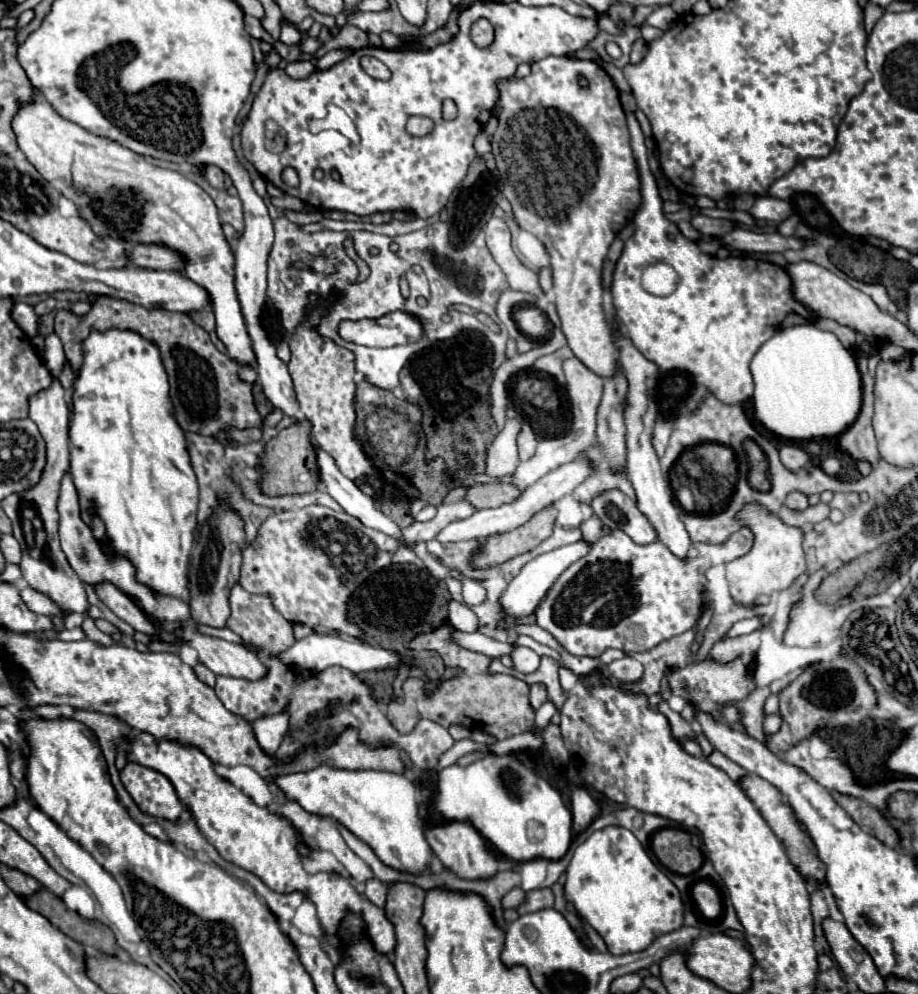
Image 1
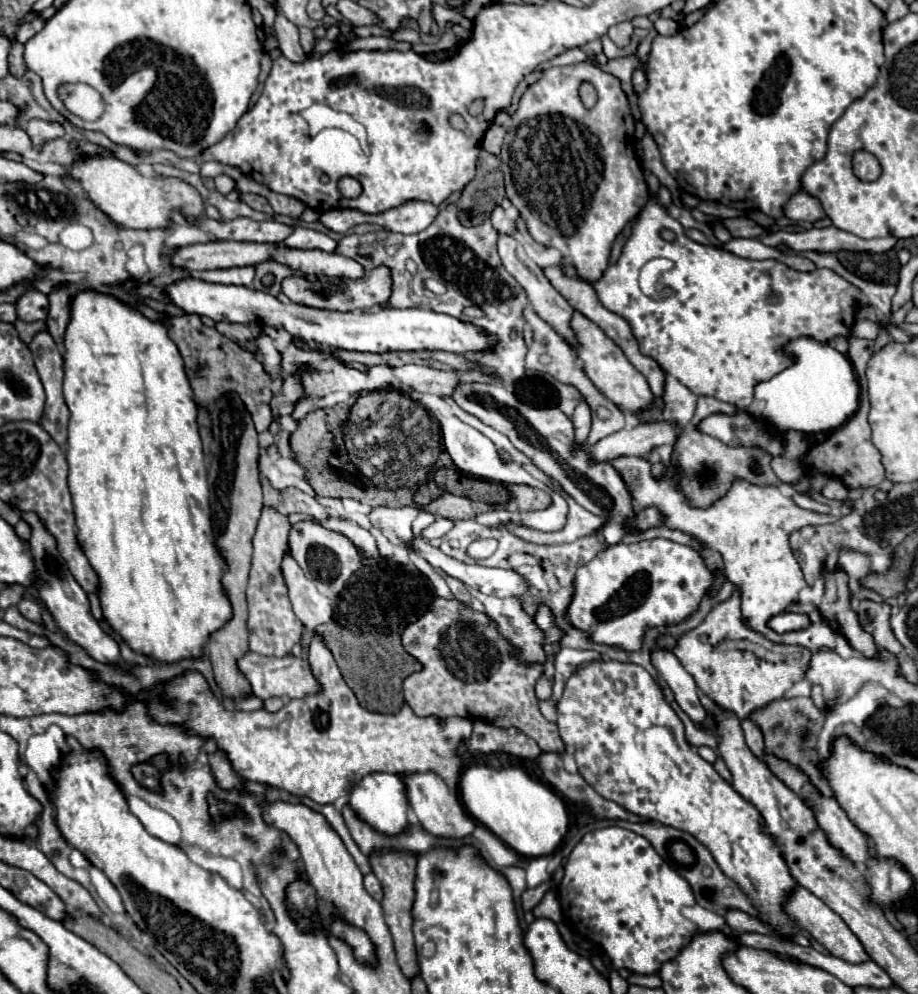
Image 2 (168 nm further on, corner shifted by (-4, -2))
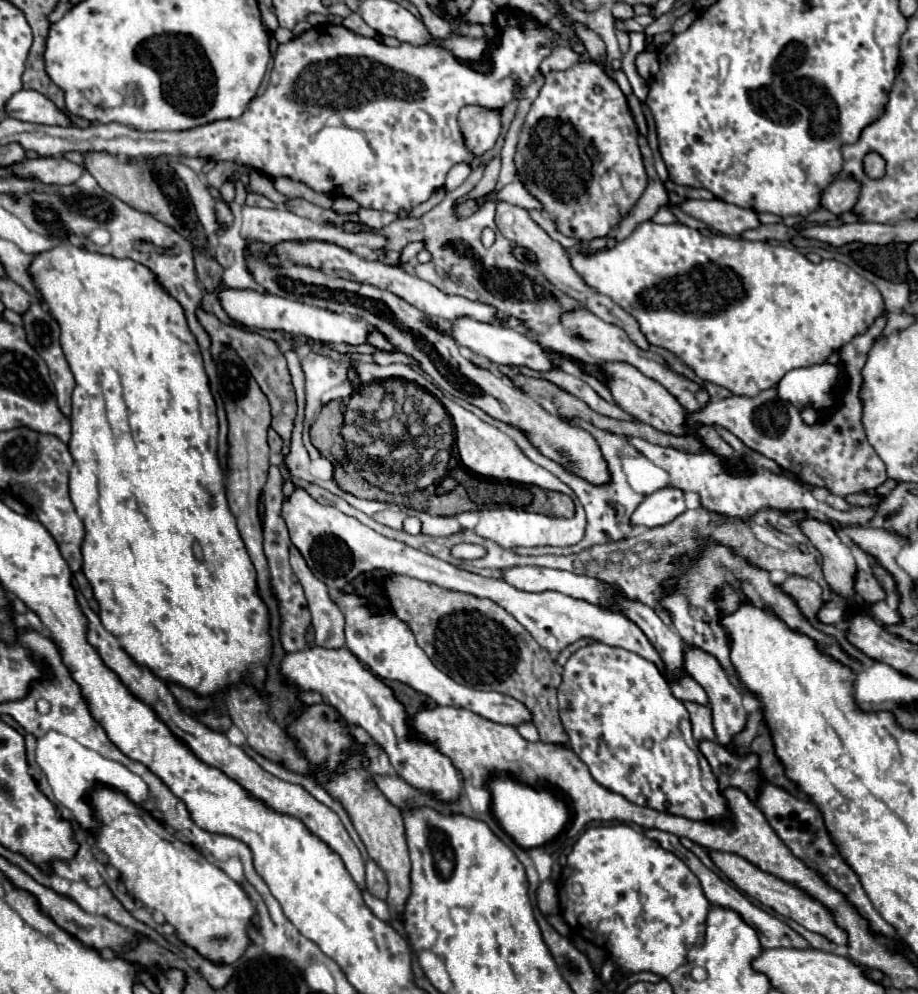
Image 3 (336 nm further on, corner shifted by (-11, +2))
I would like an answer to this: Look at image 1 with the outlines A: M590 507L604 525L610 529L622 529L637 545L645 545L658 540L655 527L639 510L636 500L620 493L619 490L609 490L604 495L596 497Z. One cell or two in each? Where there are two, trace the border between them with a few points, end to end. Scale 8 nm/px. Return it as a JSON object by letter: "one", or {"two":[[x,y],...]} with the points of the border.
{"A":"one"}

